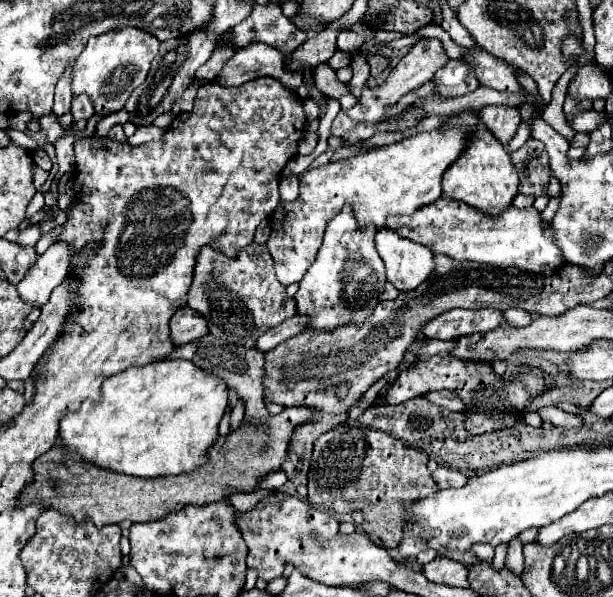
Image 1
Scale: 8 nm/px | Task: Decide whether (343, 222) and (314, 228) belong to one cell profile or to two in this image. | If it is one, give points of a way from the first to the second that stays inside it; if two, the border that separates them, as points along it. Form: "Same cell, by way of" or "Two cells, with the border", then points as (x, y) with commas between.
Two cells, with the border (300, 283), (308, 269), (312, 266), (312, 263), (316, 260), (328, 223), (346, 205), (352, 205), (354, 215), (361, 226), (374, 224), (379, 228)

